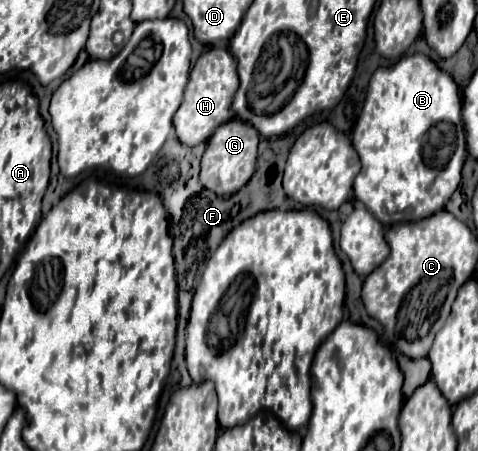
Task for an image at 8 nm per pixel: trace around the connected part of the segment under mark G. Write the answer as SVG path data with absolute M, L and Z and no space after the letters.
M234 118L234 120L220 124L214 130L214 134L210 136L206 152L202 156L202 170L200 170L202 186L220 194L220 196L230 196L236 190L240 190L256 170L258 142L260 142L258 130L244 120Z

